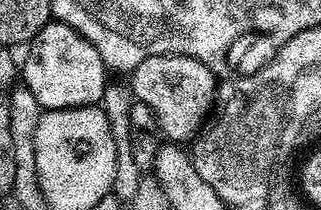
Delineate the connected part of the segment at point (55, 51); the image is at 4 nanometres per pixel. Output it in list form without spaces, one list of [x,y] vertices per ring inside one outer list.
[[[51,22],[44,26],[44,30],[40,30],[40,34],[36,34],[32,43],[29,45],[30,53],[26,56],[26,65],[21,65],[20,76],[24,79],[24,86],[28,90],[32,90],[32,94],[36,94],[36,102],[40,102],[43,110],[52,108],[84,108],[87,106],[101,105],[102,95],[108,87],[108,69],[104,61],[100,58],[100,54],[96,50],[96,46],[92,46],[92,42],[85,40],[79,32],[72,30],[66,24]]]

